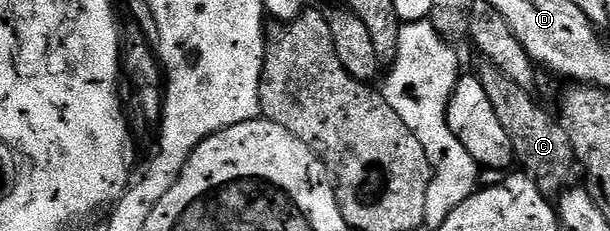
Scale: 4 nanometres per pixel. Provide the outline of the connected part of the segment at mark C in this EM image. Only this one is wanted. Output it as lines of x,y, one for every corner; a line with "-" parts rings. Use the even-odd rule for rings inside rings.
481,62
479,66
474,74
484,87
486,97
490,97
490,105
494,105
494,113
498,113
498,122
506,129
506,137
510,137
515,162
524,166
521,167
523,174
534,180
540,192
549,197
559,197
577,186
582,179
582,168
576,162
570,137
566,137
566,129
562,129
559,118
555,114
547,115
532,100
533,92
529,88
514,85
488,63

